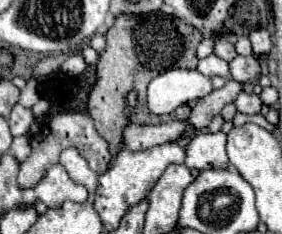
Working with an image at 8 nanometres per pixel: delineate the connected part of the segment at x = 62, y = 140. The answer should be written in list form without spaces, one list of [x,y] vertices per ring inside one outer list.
[[[60,113],[56,117],[49,119],[40,130],[32,135],[32,155],[20,165],[18,173],[18,187],[20,189],[30,189],[42,181],[46,169],[58,163],[59,157],[66,147],[76,147],[82,157],[88,161],[90,169],[96,173],[104,173],[108,169],[108,163],[112,159],[108,151],[108,143],[98,135],[94,126],[94,121],[90,115],[84,113]]]

